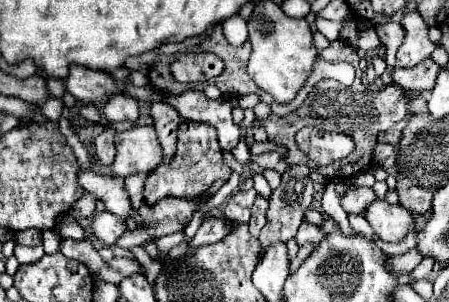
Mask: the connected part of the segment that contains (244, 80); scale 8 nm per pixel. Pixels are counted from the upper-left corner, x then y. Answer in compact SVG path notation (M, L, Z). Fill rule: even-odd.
M222 34L218 36L206 36L210 38L210 52L216 54L224 62L224 72L210 80L224 96L244 96L244 94L256 94L260 92L250 74L246 72L246 62L250 56L250 42L246 40L242 46L228 44Z

